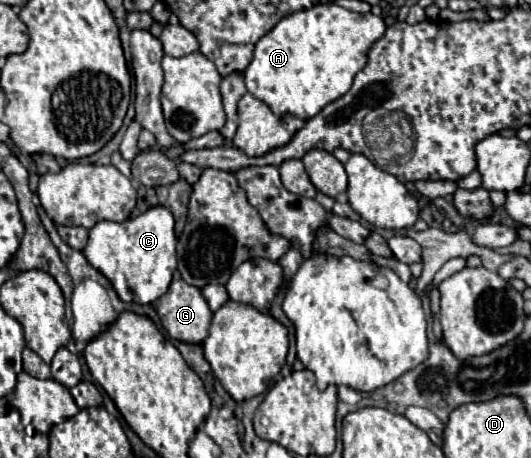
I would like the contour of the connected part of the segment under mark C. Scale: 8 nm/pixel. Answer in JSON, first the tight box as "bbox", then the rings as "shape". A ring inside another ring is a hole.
{"bbox":[83,205,177,305],"shape":[[[159,205],[123,223],[99,221],[89,229],[89,241],[83,249],[83,255],[85,259],[89,259],[89,265],[93,265],[111,281],[121,301],[133,301],[141,305],[153,303],[169,289],[173,271],[177,269],[177,239],[173,233],[173,225],[175,221],[171,211]]]}

